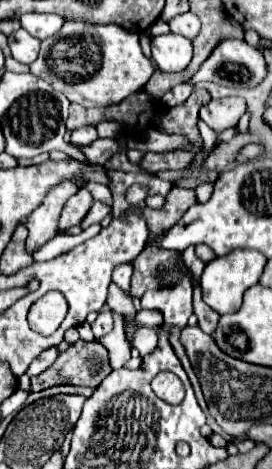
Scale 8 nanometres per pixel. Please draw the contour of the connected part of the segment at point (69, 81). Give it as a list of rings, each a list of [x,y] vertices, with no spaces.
[[[66,22],[56,36],[50,36],[42,42],[38,58],[30,64],[30,72],[34,76],[40,76],[48,84],[52,84],[58,92],[62,92],[70,102],[76,102],[80,106],[92,108],[92,106],[110,106],[118,104],[124,98],[128,98],[134,92],[140,92],[146,82],[150,80],[154,72],[152,60],[148,60],[142,54],[138,34],[128,32],[116,24],[106,24],[106,26],[96,26],[88,22]]]

